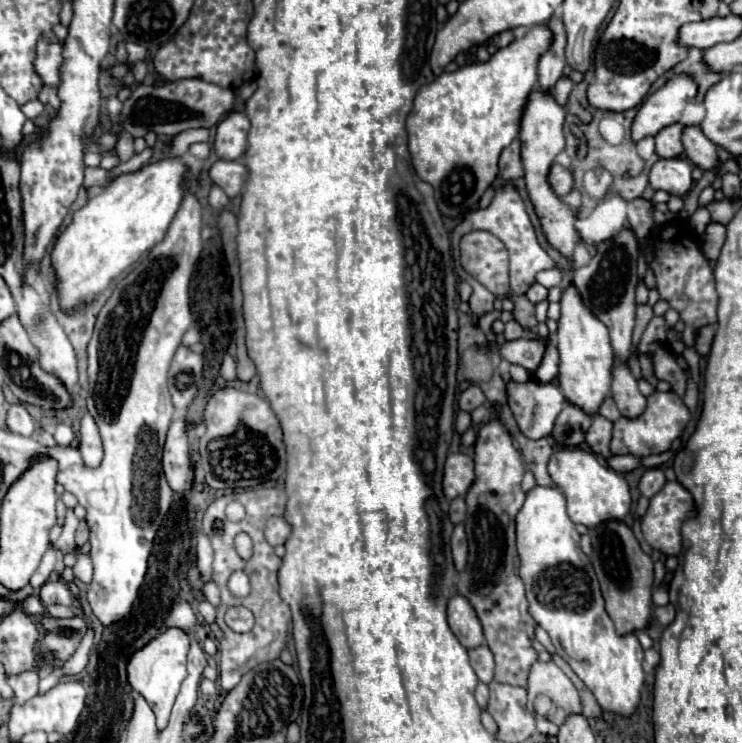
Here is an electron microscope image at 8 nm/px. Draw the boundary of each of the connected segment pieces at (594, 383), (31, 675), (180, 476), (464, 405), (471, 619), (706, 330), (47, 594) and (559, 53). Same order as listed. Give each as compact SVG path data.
M574 286L566 288L560 304L562 304L562 316L558 320L558 334L556 334L558 354L560 354L558 386L562 388L568 404L580 404L584 412L592 412L594 416L612 386L614 354L610 346L608 328L596 316L592 316L592 312L584 306Z
M28 670L28 672L20 672L20 674L8 674L6 682L10 684L10 688L16 692L16 700L18 702L26 702L28 698L32 698L38 690L38 676L36 672Z
M184 414L176 416L170 424L162 466L164 466L164 474L172 490L184 494L188 472L190 472L190 442L186 436L186 416Z
M472 384L468 390L464 390L464 392L460 394L458 406L460 406L460 410L464 410L464 412L472 412L474 408L482 406L484 402L486 402L484 392L482 392L482 390L480 390L476 384Z
M458 594L448 602L448 624L454 632L454 636L460 640L460 644L464 644L466 650L478 648L484 644L482 626L476 618L474 608L470 606L470 602L466 598L462 598Z
M708 324L708 326L698 330L696 348L698 348L700 356L706 356L710 352L710 346L712 346L712 340L714 340L714 332L716 332L716 325L714 324Z
M46 582L40 592L38 592L40 600L44 604L62 604L62 606L72 606L72 594L66 588L64 582Z
M552 16L548 20L548 28L552 28L552 44L544 56L538 60L538 88L540 90L552 90L556 80L562 76L564 70L564 46L566 46L566 32L562 26L562 20Z

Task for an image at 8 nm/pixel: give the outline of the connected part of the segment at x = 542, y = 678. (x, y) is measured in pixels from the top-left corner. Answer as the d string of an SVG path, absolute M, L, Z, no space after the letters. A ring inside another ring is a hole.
M550 660L536 662L528 676L528 708L532 710L536 696L548 696L556 706L554 714L546 718L554 724L562 724L572 714L582 714L582 700L570 678Z

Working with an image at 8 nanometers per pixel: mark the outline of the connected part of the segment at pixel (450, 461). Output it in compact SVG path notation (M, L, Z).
M448 454L444 464L444 496L448 500L454 500L456 496L464 496L466 490L474 482L474 460L466 454Z

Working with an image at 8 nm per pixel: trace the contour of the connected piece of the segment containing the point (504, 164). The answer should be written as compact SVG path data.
M514 140L508 148L502 150L498 168L500 168L500 176L504 180L516 180L516 178L524 176L522 162L520 162L520 142L518 140Z

